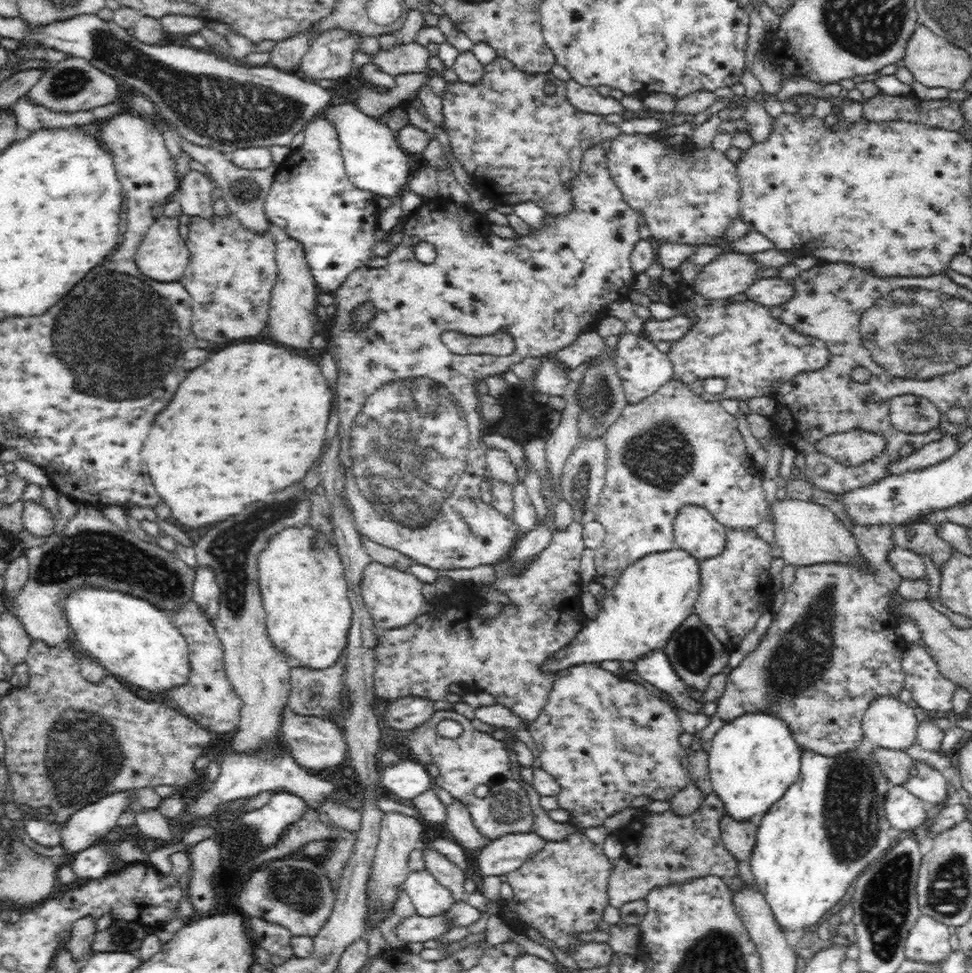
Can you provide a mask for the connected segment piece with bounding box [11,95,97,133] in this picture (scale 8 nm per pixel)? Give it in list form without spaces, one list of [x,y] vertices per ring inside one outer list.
[[[27,95],[20,97],[11,106],[16,121],[30,133],[40,128],[68,128],[68,124],[90,124],[96,122],[92,109],[76,112],[55,112],[28,100]]]

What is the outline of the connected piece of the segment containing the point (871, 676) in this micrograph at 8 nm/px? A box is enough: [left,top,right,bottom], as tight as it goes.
[717,527,907,758]

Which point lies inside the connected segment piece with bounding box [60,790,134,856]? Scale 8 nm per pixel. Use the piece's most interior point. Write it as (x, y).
(88, 826)

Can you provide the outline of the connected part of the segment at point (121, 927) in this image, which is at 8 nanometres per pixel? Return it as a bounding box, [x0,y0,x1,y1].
[91,919,146,953]

